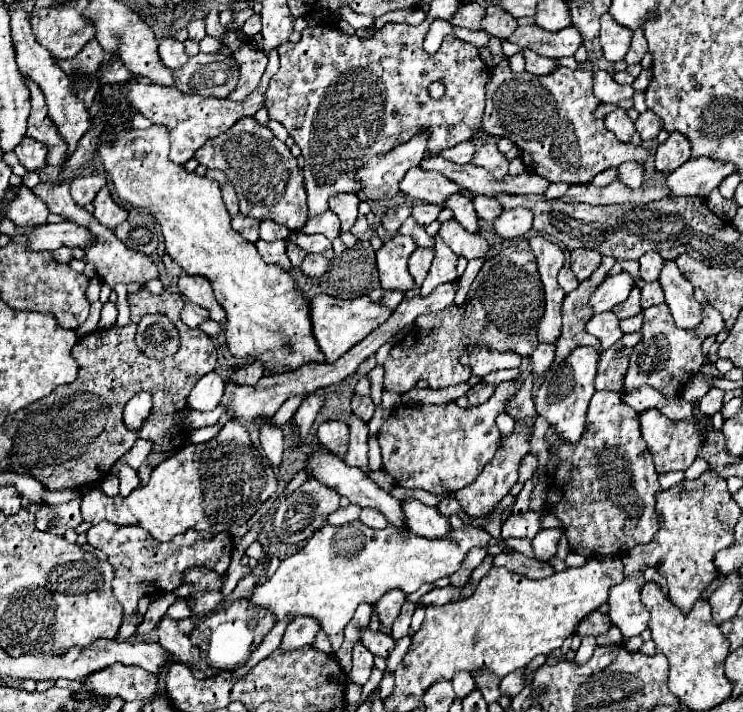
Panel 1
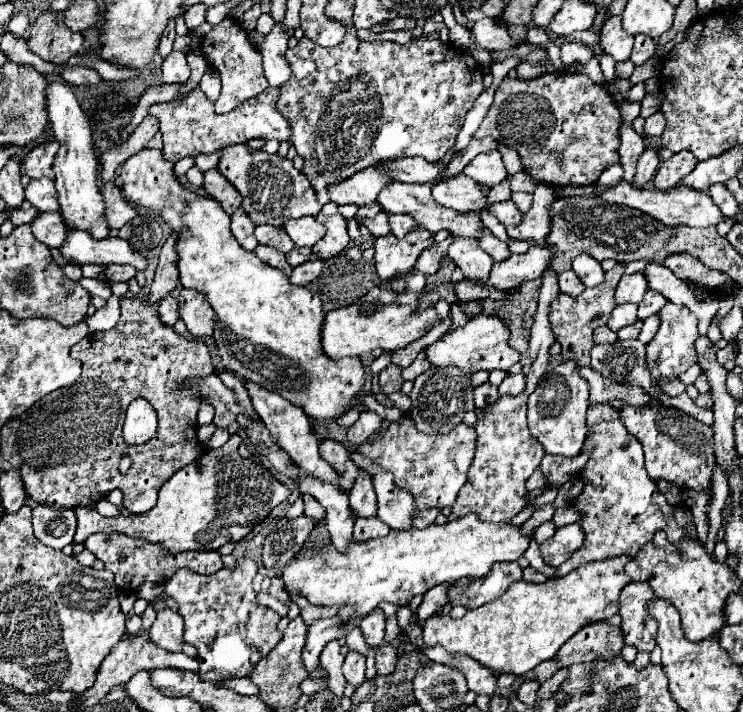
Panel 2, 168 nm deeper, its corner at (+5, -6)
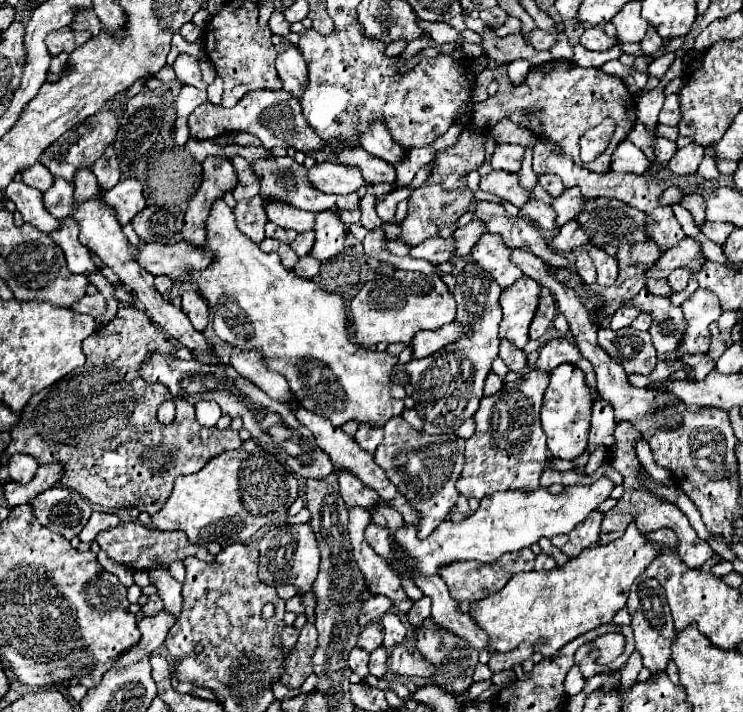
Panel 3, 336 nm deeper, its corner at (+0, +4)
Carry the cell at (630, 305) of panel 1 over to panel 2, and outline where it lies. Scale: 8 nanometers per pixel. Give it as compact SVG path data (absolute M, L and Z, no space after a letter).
M621 304L611 312L607 326L617 332L619 328L635 324L635 322L637 322L637 304Z

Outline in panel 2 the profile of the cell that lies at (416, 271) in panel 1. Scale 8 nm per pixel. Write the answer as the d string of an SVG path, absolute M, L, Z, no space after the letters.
M447 238L441 244L433 244L431 248L427 248L427 252L421 252L419 260L415 262L413 272L421 272L425 276L433 276L439 270L439 262L447 254L447 246L449 244L451 244L451 238Z

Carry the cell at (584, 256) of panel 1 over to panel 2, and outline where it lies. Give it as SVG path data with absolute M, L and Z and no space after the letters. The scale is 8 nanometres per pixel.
M583 254L573 260L573 272L579 276L579 280L587 286L593 288L603 282L603 268L597 260L591 260L591 256Z

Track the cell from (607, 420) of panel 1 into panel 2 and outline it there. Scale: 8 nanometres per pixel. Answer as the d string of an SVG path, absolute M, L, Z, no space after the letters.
M591 404L587 408L587 438L581 452L589 456L587 466L577 472L585 486L583 492L571 500L571 506L581 514L577 524L585 530L585 540L583 546L557 568L557 576L565 576L593 560L607 560L621 554L633 558L657 530L665 530L673 544L683 538L683 530L673 520L673 506L667 504L665 496L647 476L639 440L627 432L613 406Z

